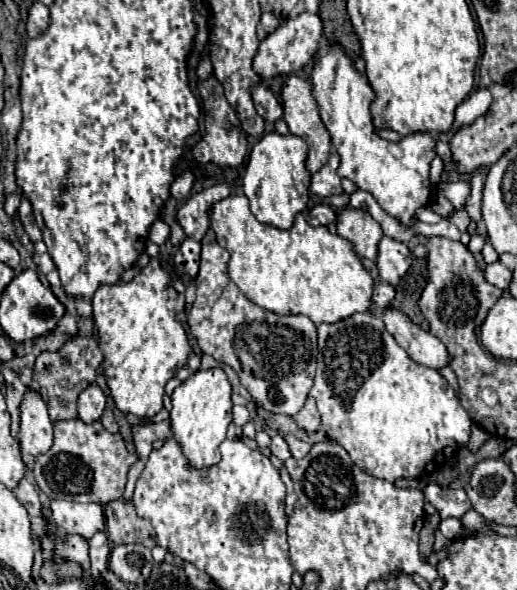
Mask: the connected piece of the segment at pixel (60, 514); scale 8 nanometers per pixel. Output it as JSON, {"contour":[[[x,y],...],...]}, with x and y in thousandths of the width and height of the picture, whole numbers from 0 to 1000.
{"contour":[[[99,849],[99,880],[122,903],[149,903],[176,914],[184,903],[203,900],[203,869],[191,853]]]}

